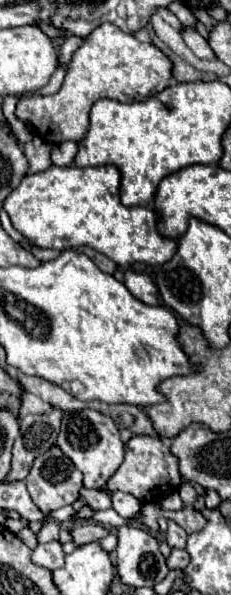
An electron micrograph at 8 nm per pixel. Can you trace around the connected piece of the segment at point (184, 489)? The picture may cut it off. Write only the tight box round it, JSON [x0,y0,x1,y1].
[179,484,197,506]

